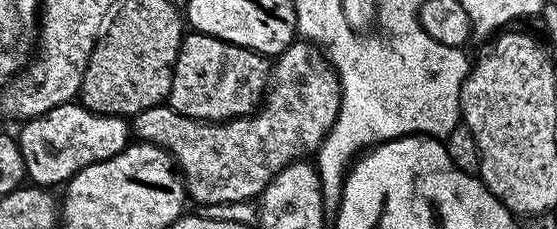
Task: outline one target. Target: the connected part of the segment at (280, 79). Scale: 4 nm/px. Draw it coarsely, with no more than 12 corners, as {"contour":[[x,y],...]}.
{"contour":[[326,55],[274,57],[261,107],[212,122],[133,117],[188,197],[242,204],[312,155],[338,116]]}

